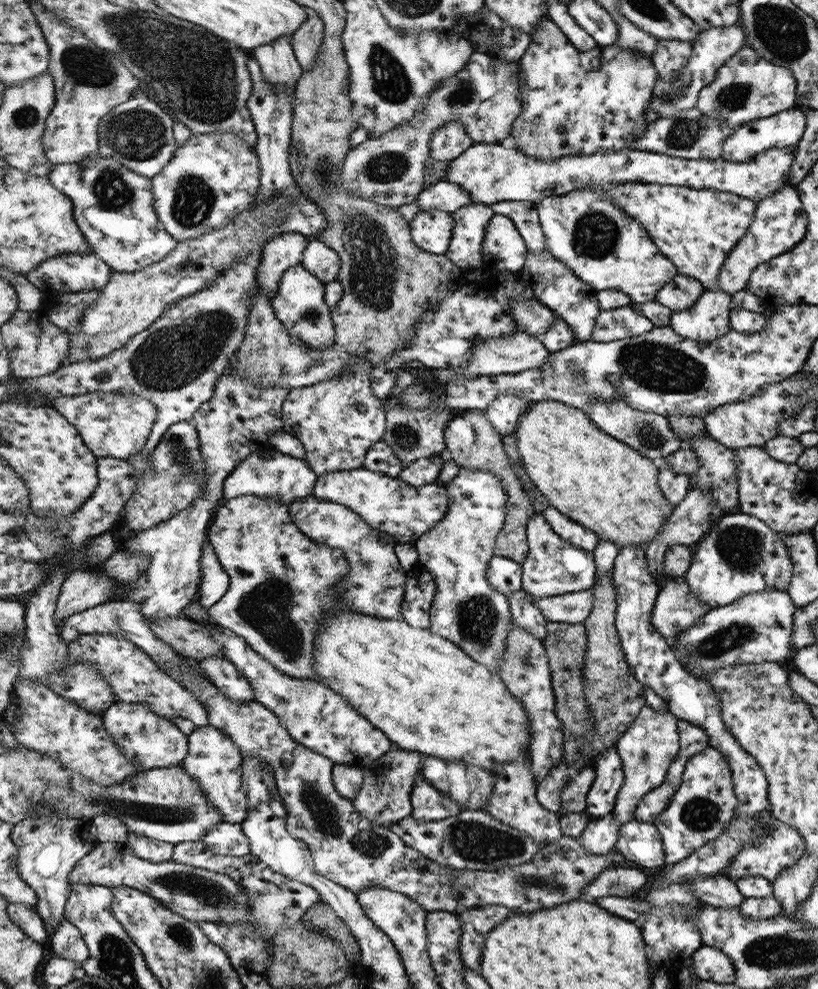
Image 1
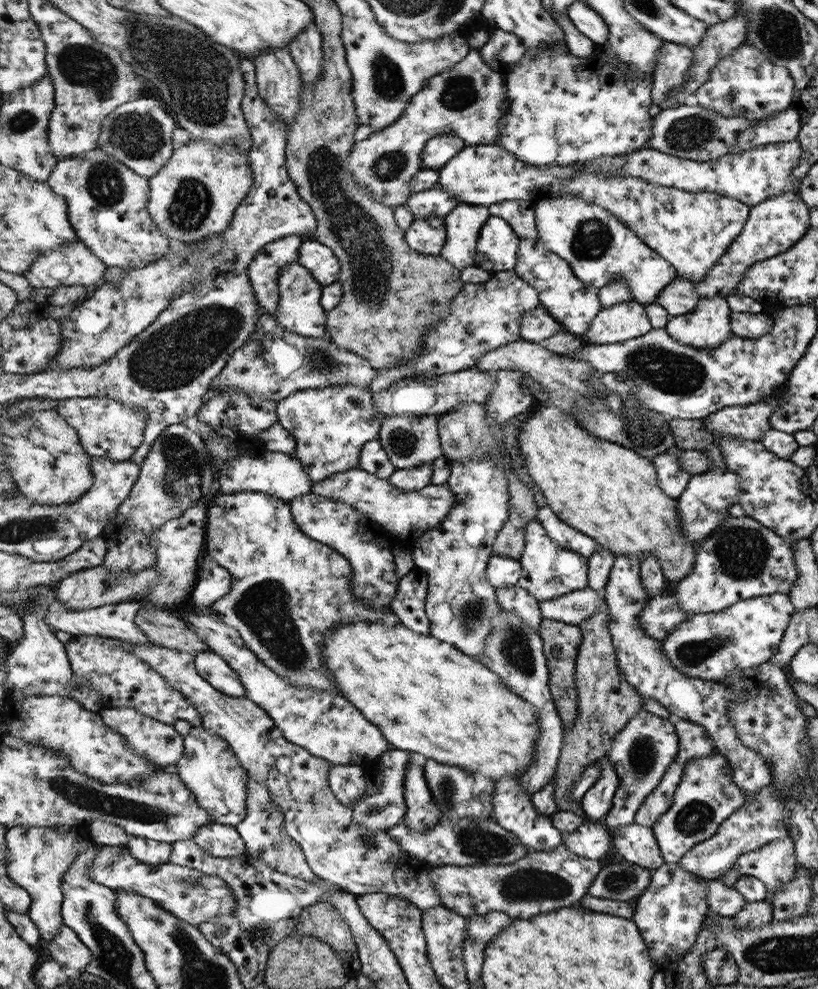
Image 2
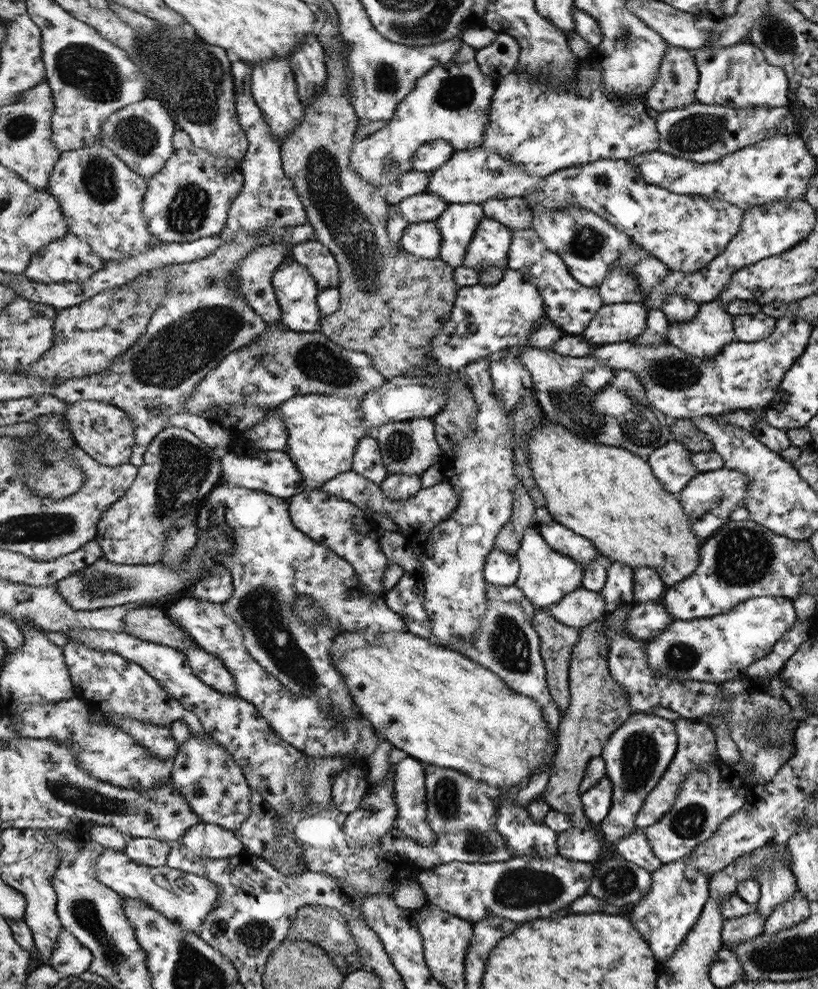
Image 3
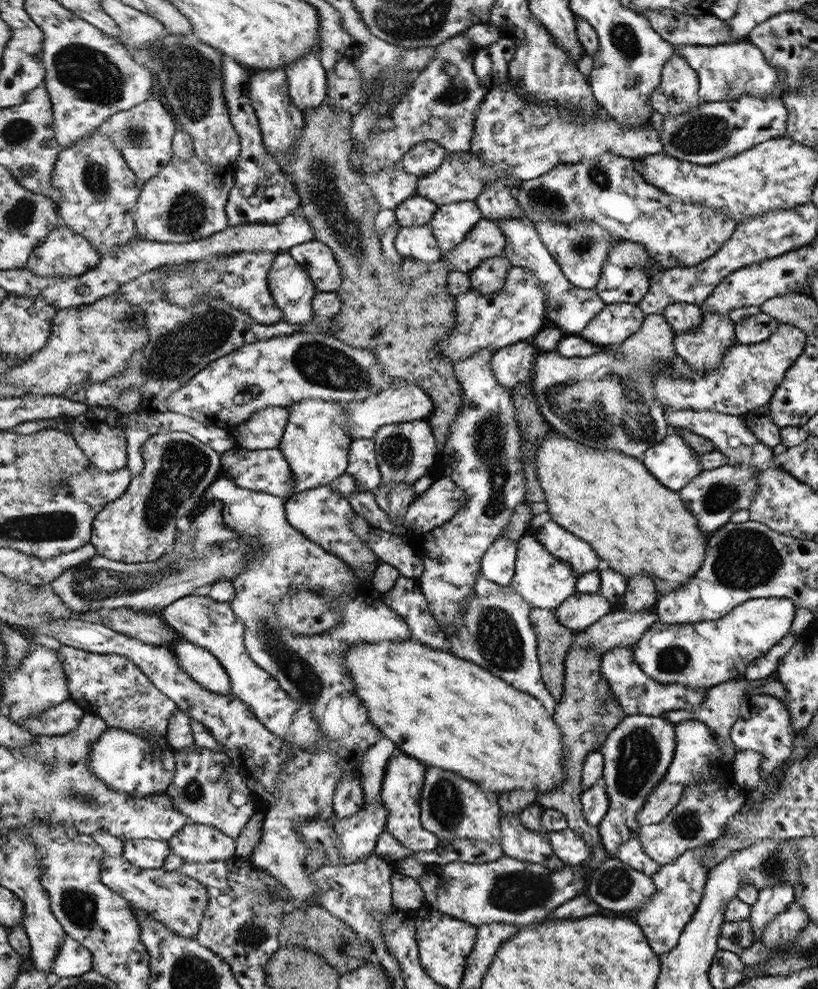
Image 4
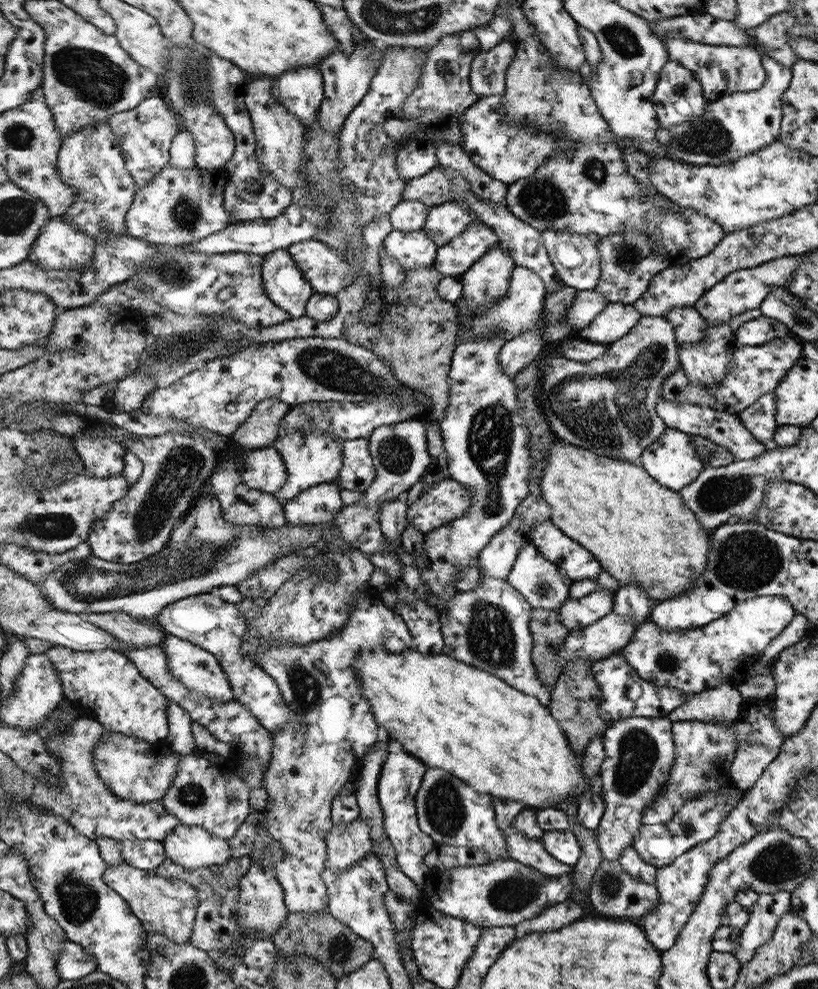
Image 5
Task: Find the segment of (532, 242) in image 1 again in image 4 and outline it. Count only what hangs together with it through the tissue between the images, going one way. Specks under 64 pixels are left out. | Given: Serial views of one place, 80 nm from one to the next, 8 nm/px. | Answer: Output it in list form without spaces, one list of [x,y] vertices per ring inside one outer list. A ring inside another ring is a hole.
[[[502,184],[486,186],[480,196],[476,197],[475,202],[486,219],[496,220],[513,218],[526,220],[525,214],[519,207],[513,191],[504,188]]]

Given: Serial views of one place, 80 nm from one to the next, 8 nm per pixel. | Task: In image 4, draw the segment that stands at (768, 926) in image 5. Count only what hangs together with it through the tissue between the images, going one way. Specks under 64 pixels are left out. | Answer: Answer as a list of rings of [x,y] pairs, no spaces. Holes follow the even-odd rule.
[[[781,882],[776,886],[762,888],[757,901],[751,906],[749,921],[753,928],[753,940],[761,940],[763,932],[772,919],[784,912],[794,902],[793,885]]]

